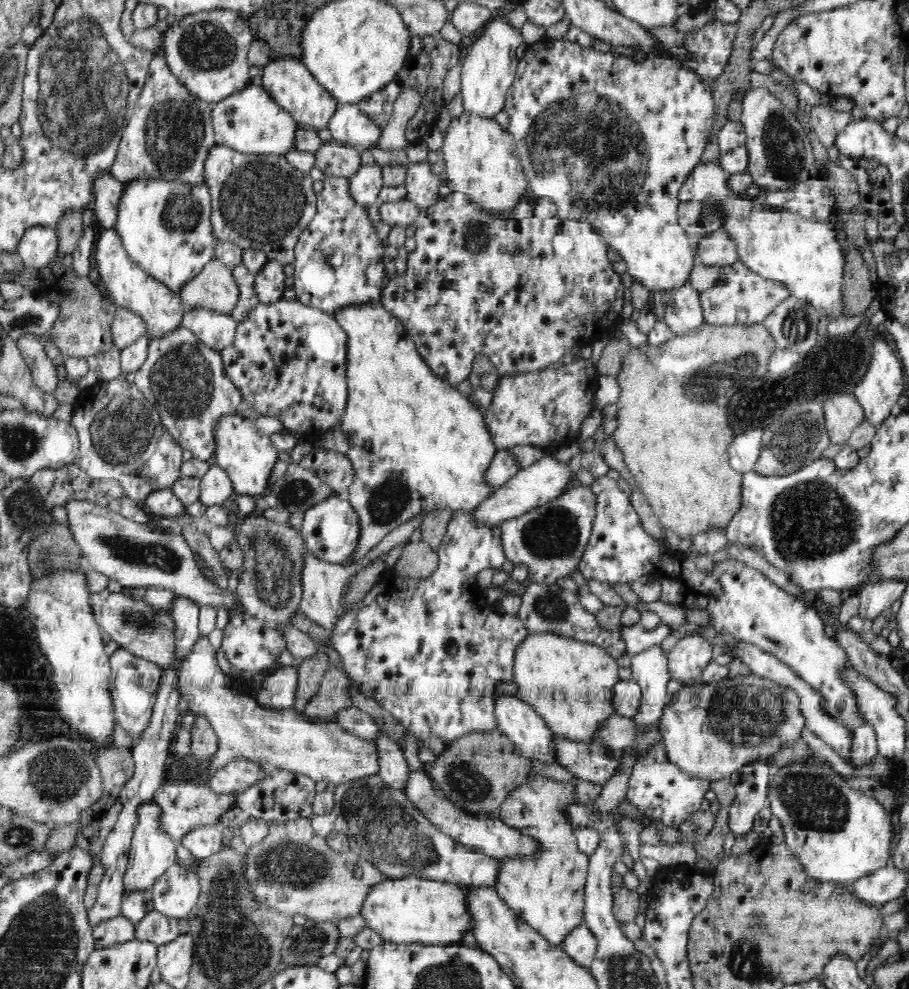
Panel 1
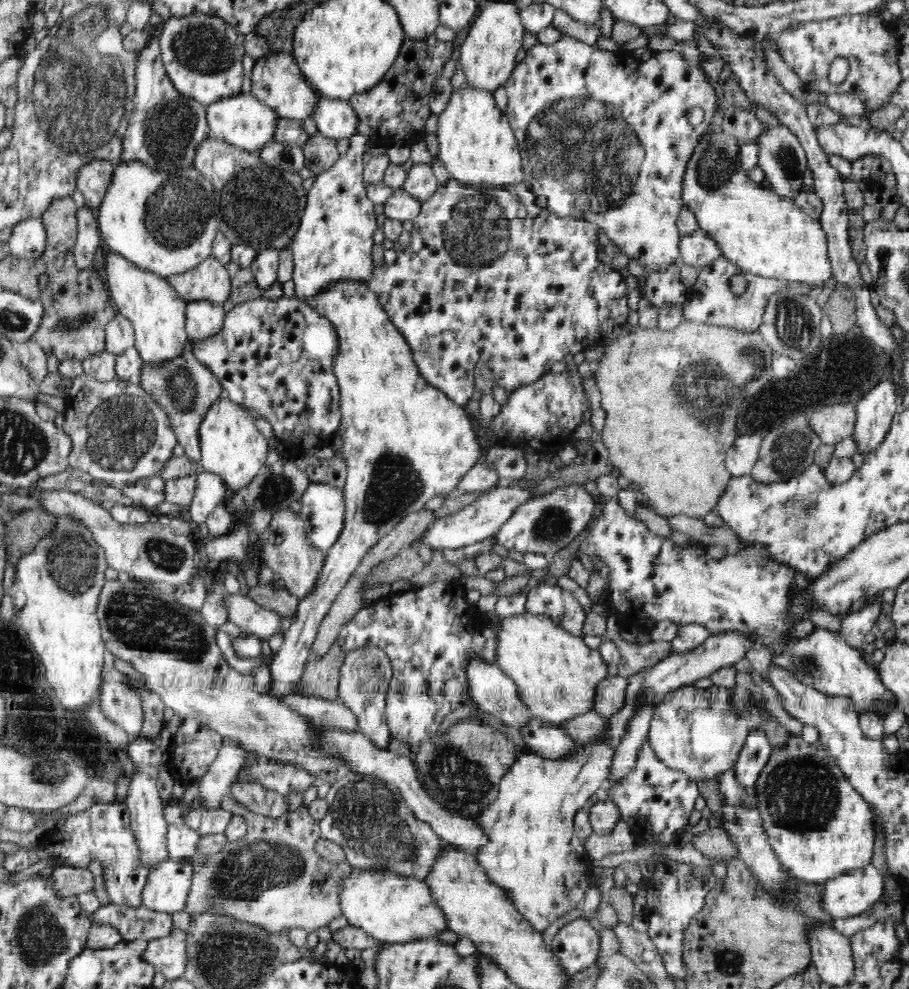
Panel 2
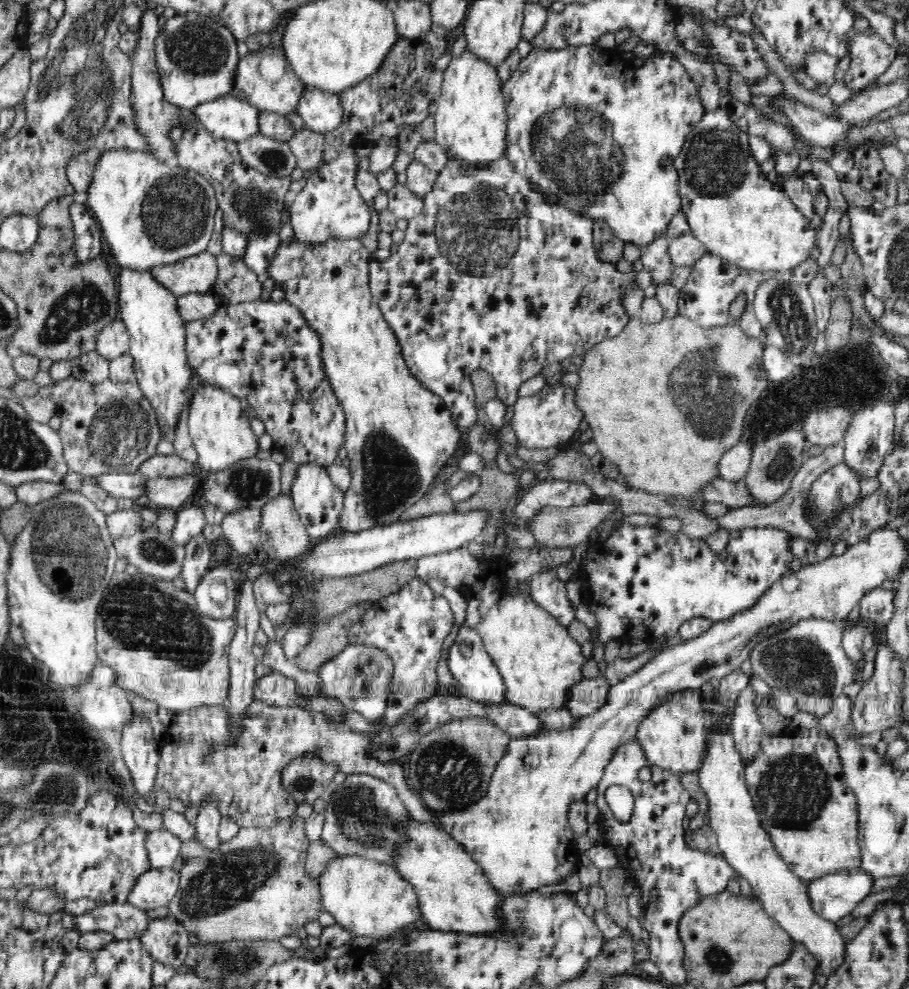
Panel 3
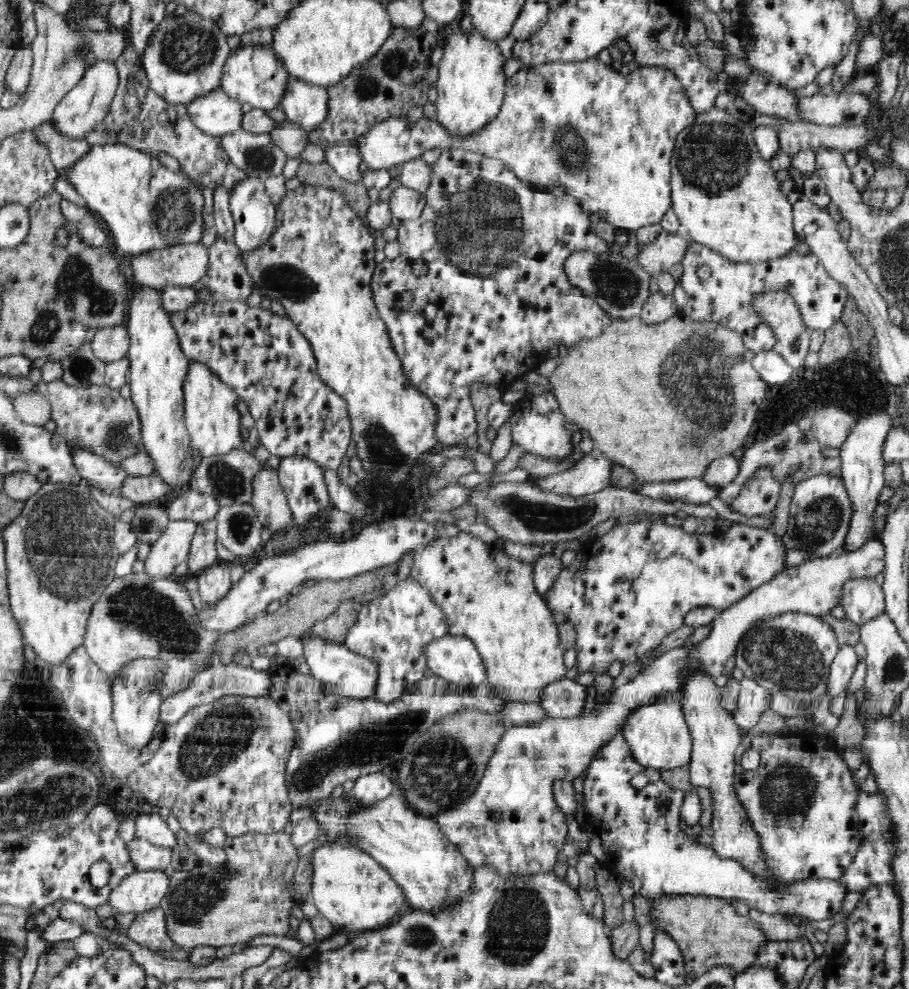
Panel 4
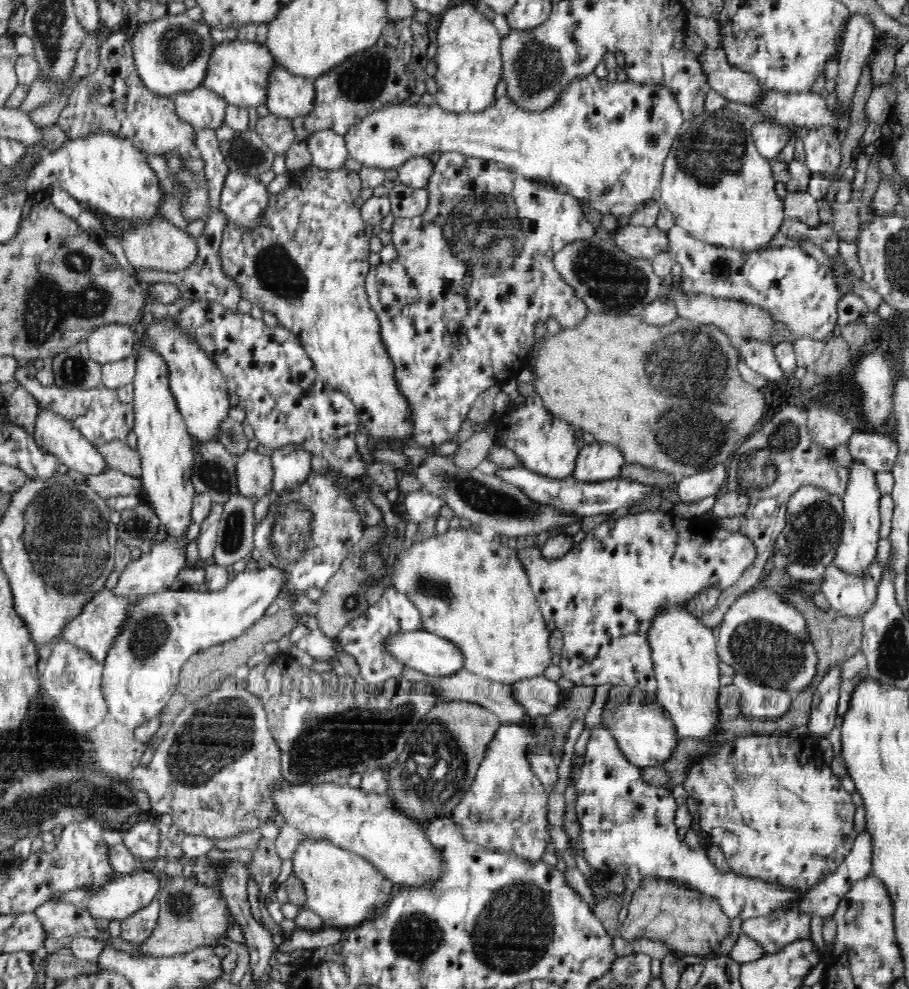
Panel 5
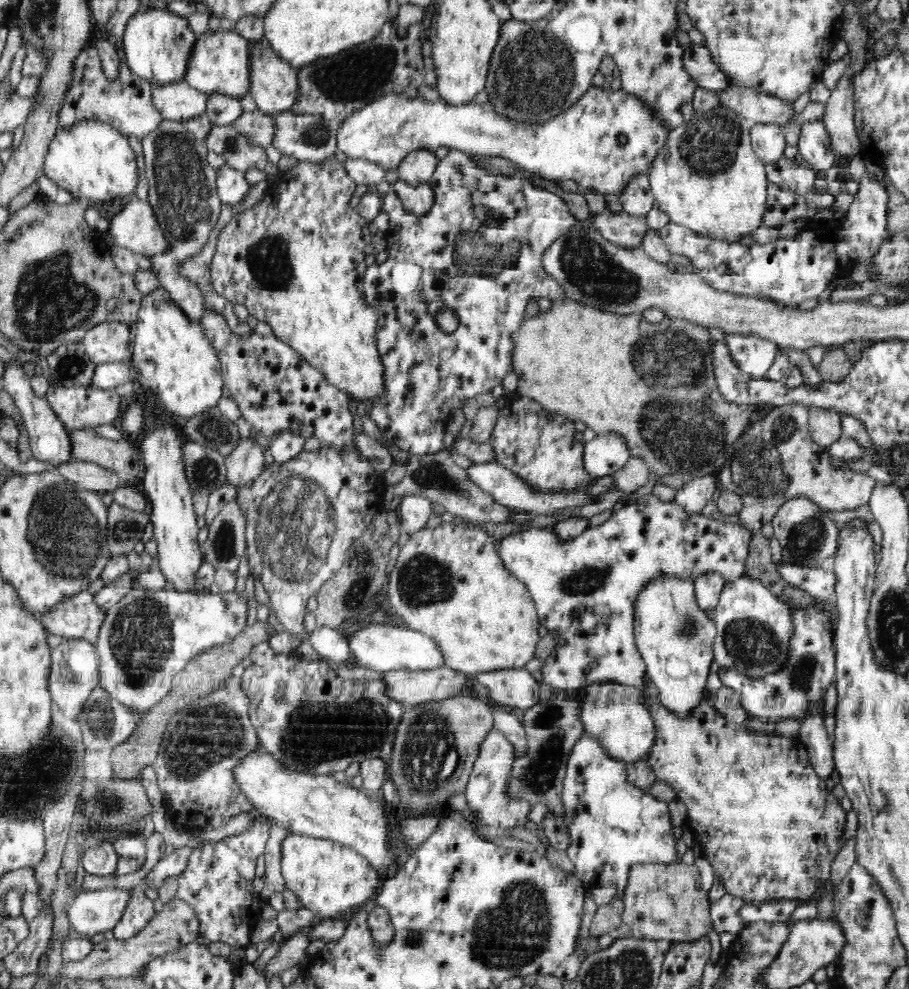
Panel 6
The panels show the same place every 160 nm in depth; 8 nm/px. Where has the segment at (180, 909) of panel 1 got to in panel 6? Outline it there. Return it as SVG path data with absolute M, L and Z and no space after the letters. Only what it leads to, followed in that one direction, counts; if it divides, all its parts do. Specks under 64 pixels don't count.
M108 886L75 896L67 909L71 929L86 937L112 930L128 908L134 891Z

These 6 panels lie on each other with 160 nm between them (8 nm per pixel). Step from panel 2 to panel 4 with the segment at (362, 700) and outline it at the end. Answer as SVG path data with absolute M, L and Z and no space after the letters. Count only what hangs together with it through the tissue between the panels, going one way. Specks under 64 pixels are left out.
M304 634L303 654L309 664L311 675L325 684L326 688L334 694L354 700L366 700L375 698L378 690L378 660L352 652L345 644L330 644L319 638Z

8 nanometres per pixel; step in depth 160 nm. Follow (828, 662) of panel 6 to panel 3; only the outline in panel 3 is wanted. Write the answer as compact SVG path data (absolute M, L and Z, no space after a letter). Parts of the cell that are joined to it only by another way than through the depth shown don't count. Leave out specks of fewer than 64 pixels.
M750 683L739 692L734 702L734 722L730 726L733 745L745 766L750 766L758 758L766 731L753 703L755 692Z

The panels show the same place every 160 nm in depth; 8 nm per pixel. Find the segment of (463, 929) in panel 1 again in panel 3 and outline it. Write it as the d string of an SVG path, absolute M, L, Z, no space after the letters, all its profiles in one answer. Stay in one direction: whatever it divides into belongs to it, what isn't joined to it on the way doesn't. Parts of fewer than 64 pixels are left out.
M338 856L328 864L328 868L320 876L320 890L324 908L336 920L336 924L342 925L358 937L374 938L378 943L406 930L407 926L413 929L422 924L422 909L414 885L410 884L408 879L404 879L396 867L389 864L360 856Z

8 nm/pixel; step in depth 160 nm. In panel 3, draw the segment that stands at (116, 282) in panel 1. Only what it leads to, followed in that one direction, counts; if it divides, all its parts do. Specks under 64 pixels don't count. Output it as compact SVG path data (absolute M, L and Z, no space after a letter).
M120 266L117 273L119 318L129 332L129 351L134 359L136 380L156 409L164 436L172 439L171 430L185 401L183 390L192 374L186 354L186 321L178 312L178 297L160 284L150 271L135 271Z

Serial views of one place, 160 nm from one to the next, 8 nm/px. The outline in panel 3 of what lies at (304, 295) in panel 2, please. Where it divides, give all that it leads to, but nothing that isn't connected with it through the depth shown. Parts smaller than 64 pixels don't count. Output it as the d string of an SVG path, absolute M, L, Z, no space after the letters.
M348 145L338 152L337 158L324 162L319 169L311 171L307 183L292 199L290 206L291 224L295 239L309 248L322 248L328 242L362 240L372 224L368 201L356 187L360 157L356 148Z

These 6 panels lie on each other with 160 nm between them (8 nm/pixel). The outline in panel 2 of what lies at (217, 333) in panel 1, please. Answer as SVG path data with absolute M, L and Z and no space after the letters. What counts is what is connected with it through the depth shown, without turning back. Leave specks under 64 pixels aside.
M208 300L188 302L185 308L185 331L190 342L202 342L216 336L222 326L226 311L223 305Z

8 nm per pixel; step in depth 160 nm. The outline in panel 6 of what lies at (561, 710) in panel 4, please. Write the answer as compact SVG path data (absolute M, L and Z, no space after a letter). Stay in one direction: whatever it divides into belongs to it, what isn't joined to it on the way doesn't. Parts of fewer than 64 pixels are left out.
M526 669L486 672L474 677L495 705L521 714L540 704L541 681Z

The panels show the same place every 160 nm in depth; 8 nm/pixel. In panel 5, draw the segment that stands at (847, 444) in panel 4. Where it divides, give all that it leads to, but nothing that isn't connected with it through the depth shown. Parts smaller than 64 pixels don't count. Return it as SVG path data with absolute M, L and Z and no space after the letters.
M856 460L848 466L848 484L845 485L843 498L844 519L833 563L838 568L856 575L868 574L868 566L876 556L880 520L880 500L882 492L876 482L874 471L863 460Z

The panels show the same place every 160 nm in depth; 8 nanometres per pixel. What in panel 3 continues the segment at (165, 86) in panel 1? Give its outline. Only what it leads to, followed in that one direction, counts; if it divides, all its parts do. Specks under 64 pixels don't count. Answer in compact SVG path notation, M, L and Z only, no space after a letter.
M148 7L142 13L142 25L137 29L139 34L138 47L131 55L131 105L134 125L145 142L147 153L160 163L168 162L179 156L176 142L182 138L185 131L196 127L199 123L194 110L184 110L181 106L173 105L164 97L160 71L156 68L156 38L159 36L159 16L156 7Z

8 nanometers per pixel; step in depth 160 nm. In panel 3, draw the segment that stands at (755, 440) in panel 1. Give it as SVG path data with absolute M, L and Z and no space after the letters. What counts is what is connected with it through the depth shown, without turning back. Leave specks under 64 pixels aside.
M750 440L738 441L730 447L719 463L720 475L726 481L746 479L751 468L754 444Z

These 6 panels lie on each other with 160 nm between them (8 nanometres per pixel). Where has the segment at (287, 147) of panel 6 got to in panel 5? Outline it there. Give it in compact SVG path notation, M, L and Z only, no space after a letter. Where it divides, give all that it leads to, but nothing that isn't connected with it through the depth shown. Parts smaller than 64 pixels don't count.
M332 131L316 132L305 142L312 156L310 164L316 168L340 170L348 160L345 138Z

